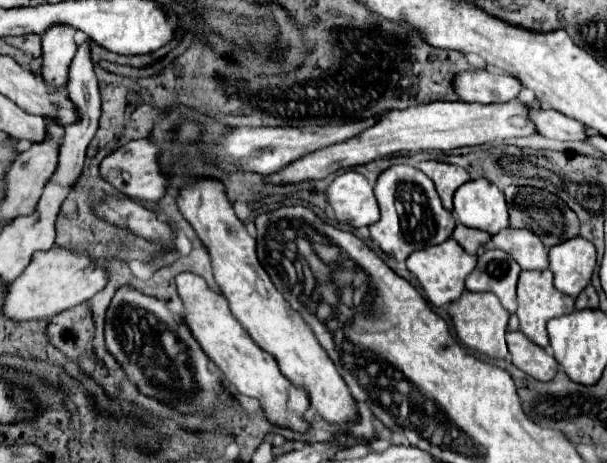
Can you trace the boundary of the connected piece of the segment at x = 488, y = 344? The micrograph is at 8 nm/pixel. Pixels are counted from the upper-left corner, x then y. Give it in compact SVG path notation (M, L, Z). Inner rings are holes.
M465 290L459 300L449 304L449 316L455 324L457 338L461 340L463 346L477 350L495 360L507 358L509 352L507 352L507 344L505 344L505 328L509 322L509 312L501 306L501 302L497 300L497 296L493 296L493 292L475 294L475 292Z

